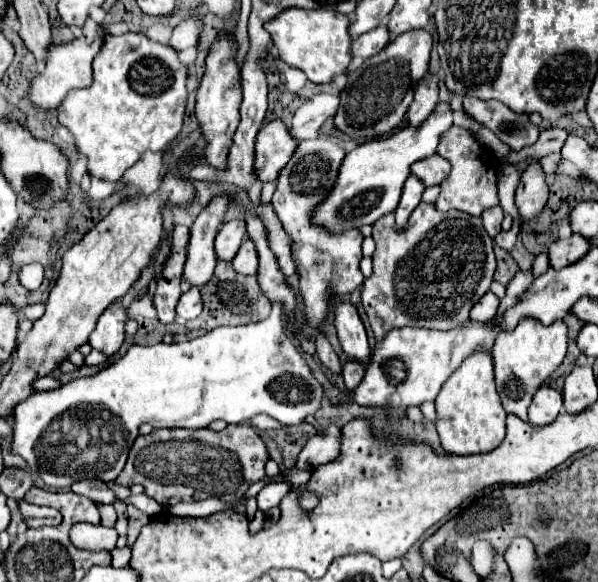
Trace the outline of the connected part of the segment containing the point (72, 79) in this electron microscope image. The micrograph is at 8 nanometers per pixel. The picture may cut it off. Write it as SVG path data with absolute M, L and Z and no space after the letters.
M88 19L78 39L64 45L52 45L44 67L40 65L40 75L32 81L30 99L44 109L52 109L60 105L60 101L66 97L68 91L88 87L92 83L92 61L100 53L100 47L104 45L106 35L108 31L102 25L98 25L94 19Z

